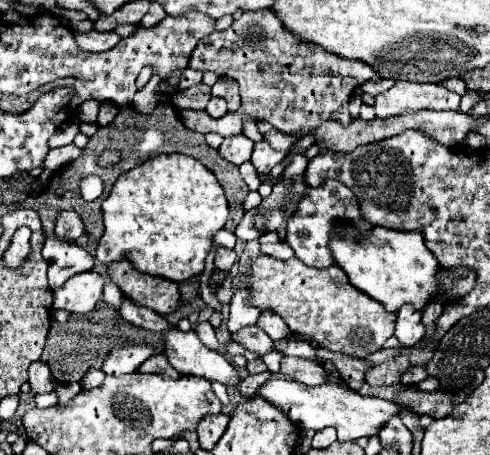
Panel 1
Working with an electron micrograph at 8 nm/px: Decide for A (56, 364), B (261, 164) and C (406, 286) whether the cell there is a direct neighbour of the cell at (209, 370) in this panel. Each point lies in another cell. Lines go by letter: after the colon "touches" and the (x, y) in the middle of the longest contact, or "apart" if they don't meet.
A: touches (162, 342)
B: apart
C: apart

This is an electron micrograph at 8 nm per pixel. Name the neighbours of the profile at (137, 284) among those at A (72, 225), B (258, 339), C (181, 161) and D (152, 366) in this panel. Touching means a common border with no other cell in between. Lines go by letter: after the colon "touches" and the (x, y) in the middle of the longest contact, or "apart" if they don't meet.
A: apart
B: apart
C: touches (143, 271)
D: apart

